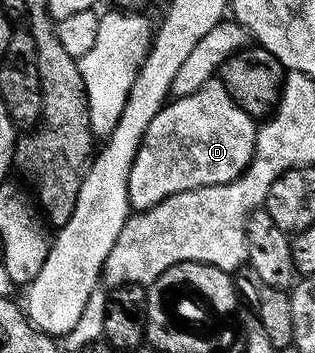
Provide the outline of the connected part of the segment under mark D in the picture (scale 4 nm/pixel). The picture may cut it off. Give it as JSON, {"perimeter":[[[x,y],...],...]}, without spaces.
{"perimeter":[[[217,77],[209,79],[198,91],[187,97],[166,102],[155,113],[151,125],[143,128],[143,134],[145,136],[142,137],[141,144],[136,144],[135,161],[129,174],[129,206],[137,211],[145,211],[159,201],[187,189],[232,183],[249,168],[253,151],[257,148],[257,127],[253,116],[235,105],[235,101]]]}

